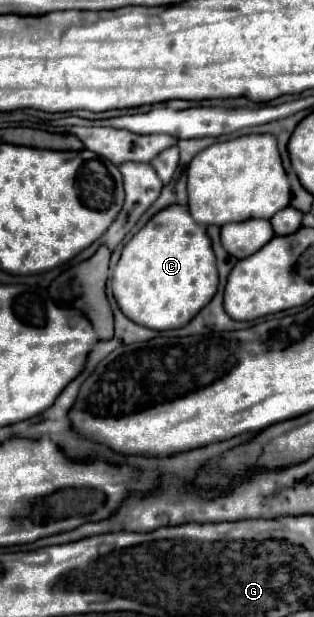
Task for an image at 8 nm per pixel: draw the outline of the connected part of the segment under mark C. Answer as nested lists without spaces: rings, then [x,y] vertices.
[[[181,204],[159,210],[127,242],[111,282],[113,296],[125,316],[153,330],[173,330],[189,324],[211,302],[217,286],[219,274],[207,226],[197,224],[189,208]]]

